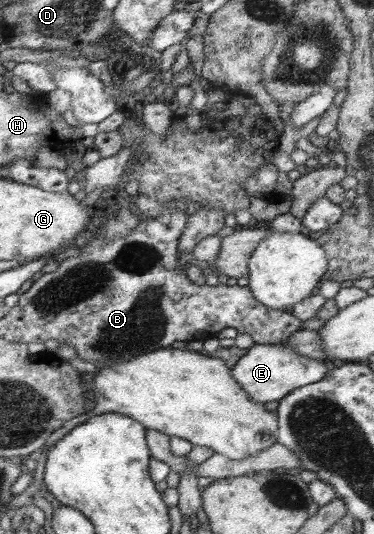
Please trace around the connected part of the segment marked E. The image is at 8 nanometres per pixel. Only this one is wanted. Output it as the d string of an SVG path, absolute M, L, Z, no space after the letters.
M255 344L232 366L232 373L236 381L240 382L240 385L252 395L253 401L264 404L281 401L295 389L317 383L329 373L331 366L326 361L299 355L291 347L283 347L281 344Z

